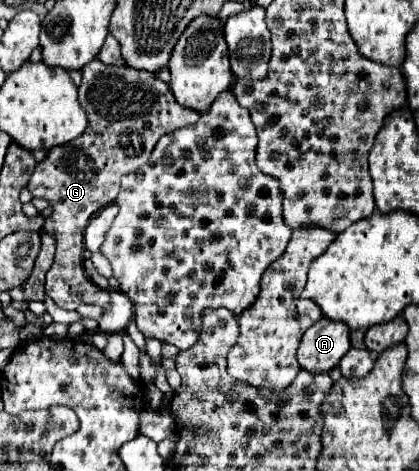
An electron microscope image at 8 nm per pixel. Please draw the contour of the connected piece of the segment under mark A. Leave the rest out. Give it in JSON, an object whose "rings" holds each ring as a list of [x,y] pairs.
{"rings":[[[323,320],[313,324],[301,338],[297,360],[301,368],[309,372],[329,372],[339,364],[339,360],[351,348],[349,328],[345,324],[333,324],[333,320]]]}

